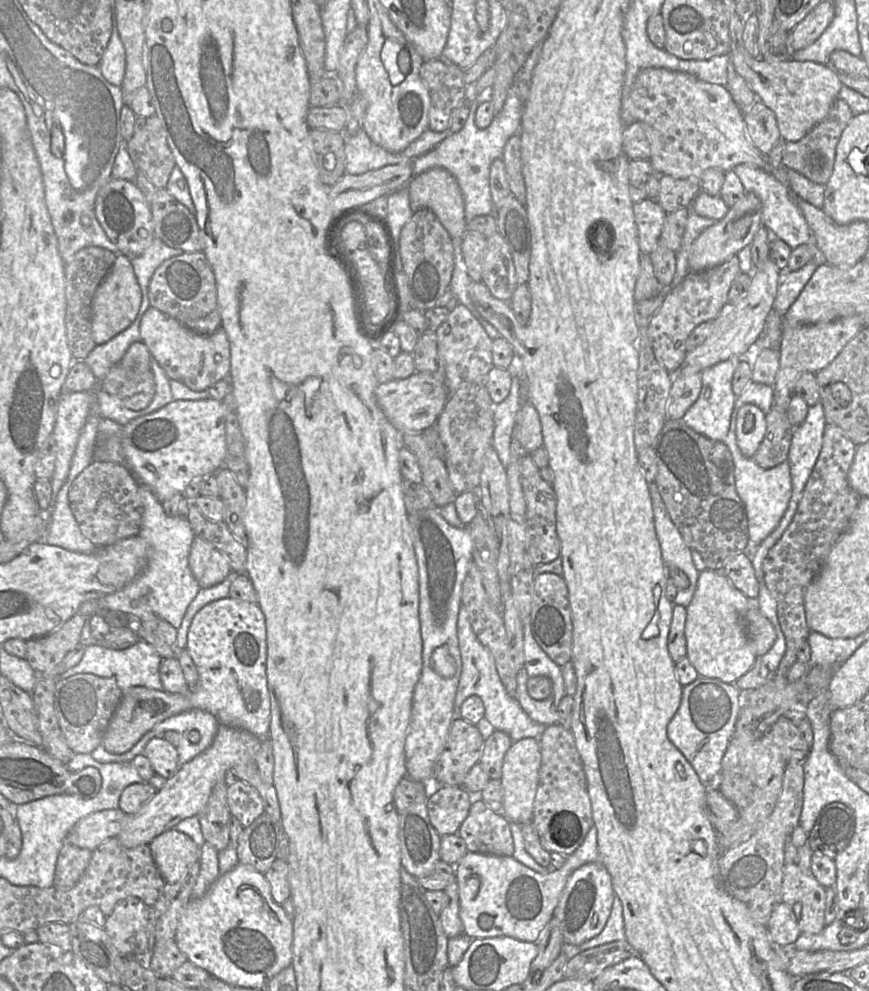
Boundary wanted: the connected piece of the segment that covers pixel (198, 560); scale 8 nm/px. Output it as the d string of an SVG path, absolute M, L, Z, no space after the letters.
M199 536L194 537L191 545L189 567L200 588L219 584L232 571L227 557Z

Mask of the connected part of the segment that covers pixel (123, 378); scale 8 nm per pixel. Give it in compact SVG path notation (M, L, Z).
M117 363L100 381L106 392L121 399L130 410L146 408L155 395L156 385L151 370L144 373L126 372Z

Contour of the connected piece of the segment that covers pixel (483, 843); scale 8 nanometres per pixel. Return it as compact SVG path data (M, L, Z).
M473 796L469 813L457 834L465 841L467 850L479 854L512 856L514 842L510 820L502 812L492 810L479 796Z

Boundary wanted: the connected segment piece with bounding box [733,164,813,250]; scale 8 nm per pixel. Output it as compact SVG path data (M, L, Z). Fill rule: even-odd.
M737 165L733 169L746 192L755 194L762 204L762 225L773 235L787 243L792 250L800 245L812 242L813 233L796 202L796 196L789 187L783 185L770 172L748 165Z

